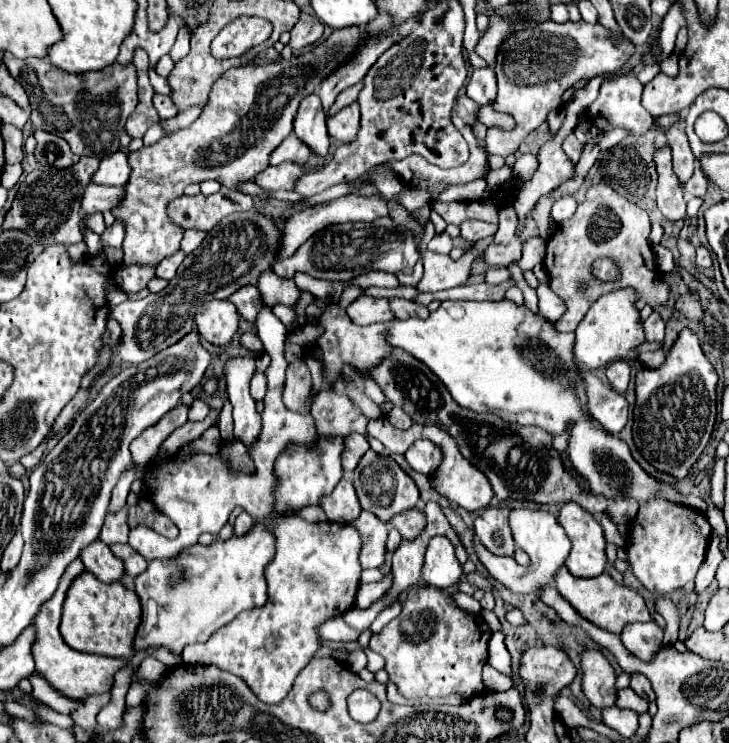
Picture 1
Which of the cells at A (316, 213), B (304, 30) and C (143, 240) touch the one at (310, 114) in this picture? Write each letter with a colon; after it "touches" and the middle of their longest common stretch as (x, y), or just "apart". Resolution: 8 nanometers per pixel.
A: apart
B: apart
C: touches (298, 108)

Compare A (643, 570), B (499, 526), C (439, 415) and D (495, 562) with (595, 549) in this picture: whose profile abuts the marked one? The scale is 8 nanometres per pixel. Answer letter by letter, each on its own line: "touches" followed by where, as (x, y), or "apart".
A: apart
B: apart
C: touches (581, 506)
D: touches (566, 535)

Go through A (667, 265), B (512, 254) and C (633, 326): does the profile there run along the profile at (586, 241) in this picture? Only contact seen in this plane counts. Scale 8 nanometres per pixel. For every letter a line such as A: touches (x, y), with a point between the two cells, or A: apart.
A: touches (655, 260)
B: apart
C: touches (607, 293)

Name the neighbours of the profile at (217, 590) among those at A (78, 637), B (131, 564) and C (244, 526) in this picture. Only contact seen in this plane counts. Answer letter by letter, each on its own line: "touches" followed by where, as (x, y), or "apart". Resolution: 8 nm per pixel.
A: touches (140, 616)
B: touches (141, 572)
C: touches (246, 532)

